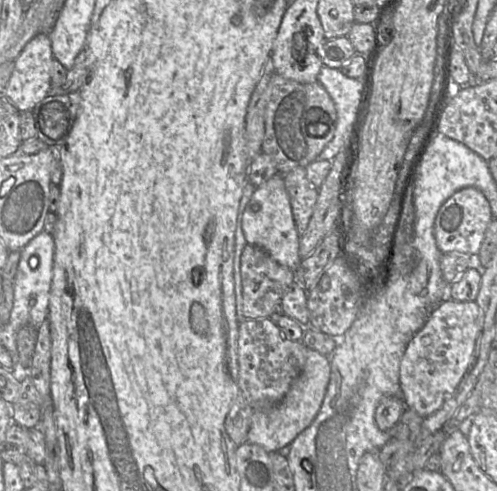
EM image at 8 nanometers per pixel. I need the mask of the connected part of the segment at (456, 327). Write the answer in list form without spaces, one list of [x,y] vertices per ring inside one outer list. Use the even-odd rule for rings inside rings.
[[[447,298],[440,302],[430,313],[423,327],[407,345],[400,363],[399,382],[405,406],[415,411],[422,418],[440,409],[447,398],[458,388],[464,377],[481,332],[481,310],[476,301],[455,301]]]

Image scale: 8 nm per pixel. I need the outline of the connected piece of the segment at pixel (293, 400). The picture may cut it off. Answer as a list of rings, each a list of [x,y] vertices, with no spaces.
[[[308,349],[302,372],[294,381],[284,398],[274,406],[260,410],[252,416],[248,442],[261,446],[268,453],[276,453],[291,445],[319,412],[330,378],[329,356]]]

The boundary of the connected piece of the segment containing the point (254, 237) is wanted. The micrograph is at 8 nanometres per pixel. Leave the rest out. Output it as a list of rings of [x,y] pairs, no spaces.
[[[277,173],[264,184],[256,187],[242,216],[242,230],[248,244],[265,250],[278,264],[295,271],[302,261],[299,255],[300,235],[296,229],[290,198],[281,175],[285,174]]]

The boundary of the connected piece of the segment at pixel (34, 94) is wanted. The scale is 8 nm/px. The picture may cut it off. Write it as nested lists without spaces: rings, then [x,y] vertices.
[[[38,33],[15,61],[4,95],[20,113],[32,111],[50,92],[53,62],[49,34]]]

